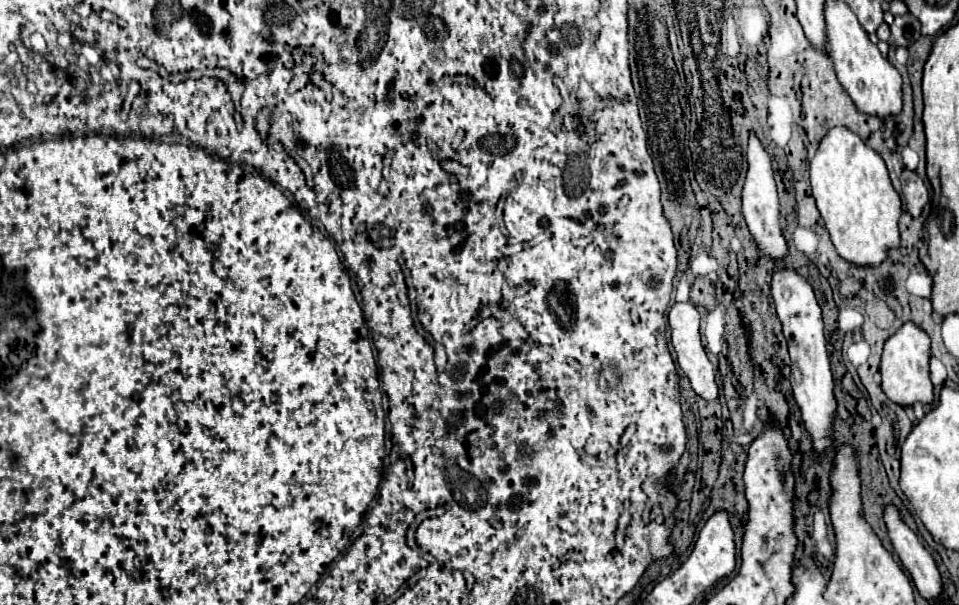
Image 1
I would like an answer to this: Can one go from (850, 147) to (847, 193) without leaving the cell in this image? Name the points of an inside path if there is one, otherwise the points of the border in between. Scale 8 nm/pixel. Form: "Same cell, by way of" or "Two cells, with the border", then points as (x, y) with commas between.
Same cell, by way of (841, 175)

